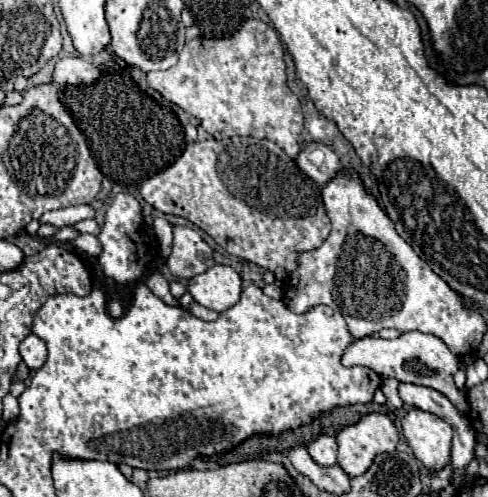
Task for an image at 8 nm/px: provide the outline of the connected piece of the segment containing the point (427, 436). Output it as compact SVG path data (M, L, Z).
M411 408L401 420L403 436L415 458L431 470L441 470L451 460L453 428L431 412Z

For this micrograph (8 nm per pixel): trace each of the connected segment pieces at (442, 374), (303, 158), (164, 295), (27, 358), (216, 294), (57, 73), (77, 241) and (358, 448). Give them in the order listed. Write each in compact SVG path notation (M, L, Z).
M405 332L395 340L383 340L379 336L361 338L361 340L355 340L347 348L341 362L345 366L367 366L383 378L391 376L391 378L397 378L399 382L411 382L411 384L419 384L419 386L439 390L443 396L447 396L451 400L451 404L461 414L467 414L467 410L469 410L465 392L459 390L453 382L453 374L459 370L459 358L447 348L447 344L441 338L437 338L433 334Z
M321 142L305 144L297 154L295 162L317 184L327 184L341 170L337 154Z
M153 272L153 274L145 280L145 284L147 284L149 290L151 290L157 298L161 298L165 304L169 304L169 306L181 306L179 300L171 296L171 292L169 292L169 284L167 284L167 280L165 280L159 272Z
M29 334L29 336L21 342L19 352L21 352L21 356L23 356L23 362L25 362L31 370L39 370L39 368L45 364L45 360L47 360L47 346L45 346L45 342L43 342L39 336L35 336L35 334Z
M215 264L189 280L189 292L201 306L223 312L237 304L241 294L241 276L225 264Z
M61 58L55 64L55 70L51 74L51 82L65 86L79 86L79 84L91 84L99 76L99 70L95 64L83 60L83 58Z
M79 234L77 238L69 240L69 244L73 244L79 252L85 252L89 256L97 256L97 252L101 252L101 244L97 244L97 238L93 234Z
M373 412L373 414L361 416L355 424L349 424L349 426L341 428L335 438L337 438L337 446L339 446L339 450L337 450L337 462L353 478L353 476L363 474L377 454L381 454L381 452L393 452L395 450L395 446L399 442L399 430L389 420L387 414L375 414Z

